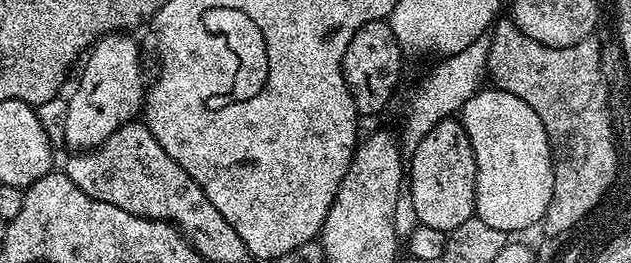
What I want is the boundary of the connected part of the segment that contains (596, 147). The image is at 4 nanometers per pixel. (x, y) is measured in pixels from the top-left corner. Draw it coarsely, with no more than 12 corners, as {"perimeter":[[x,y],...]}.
{"perimeter":[[510,17],[489,82],[532,105],[554,157],[551,230],[614,171],[594,37],[549,47]]}

